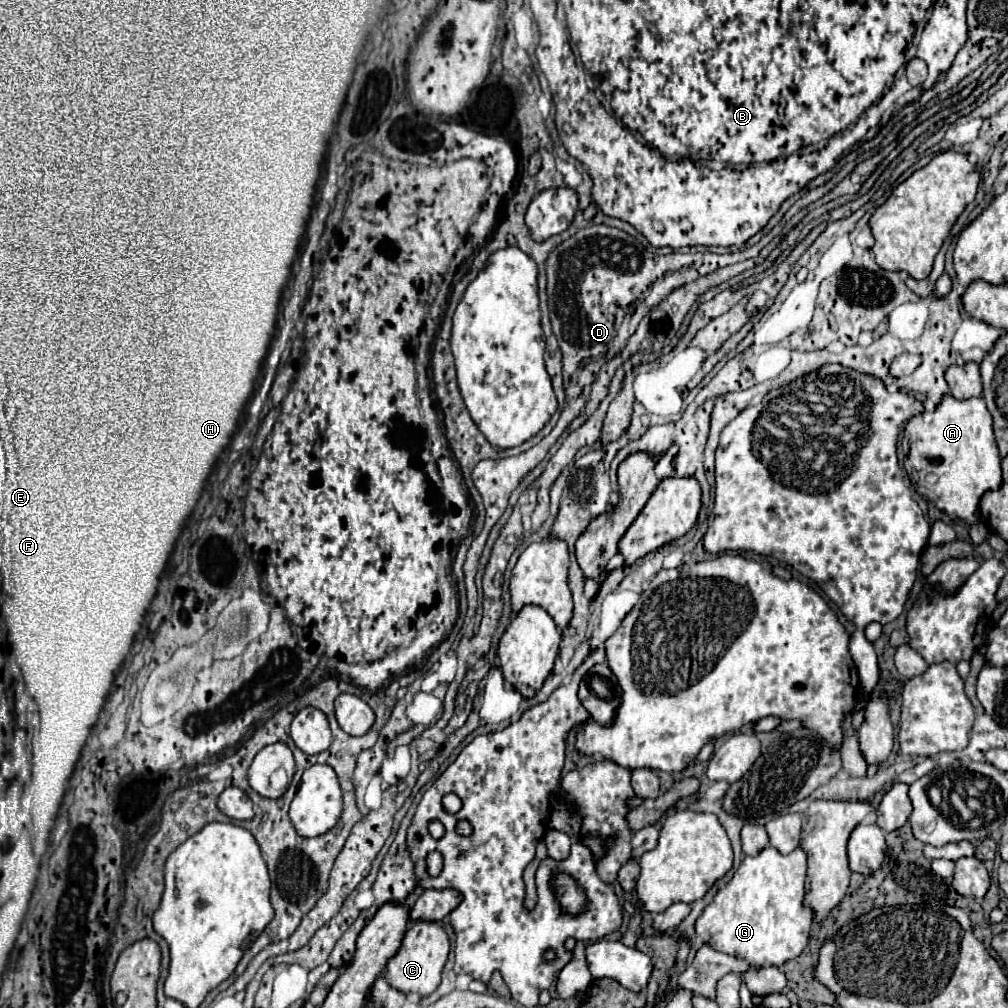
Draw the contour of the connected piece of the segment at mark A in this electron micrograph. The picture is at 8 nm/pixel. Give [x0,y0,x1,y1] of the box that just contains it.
[903,395,1001,525]

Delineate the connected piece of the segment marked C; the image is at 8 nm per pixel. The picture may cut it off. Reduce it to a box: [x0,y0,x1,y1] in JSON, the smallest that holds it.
[385,921,449,997]

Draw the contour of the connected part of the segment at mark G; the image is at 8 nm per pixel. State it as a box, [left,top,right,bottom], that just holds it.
[695,847,813,969]

